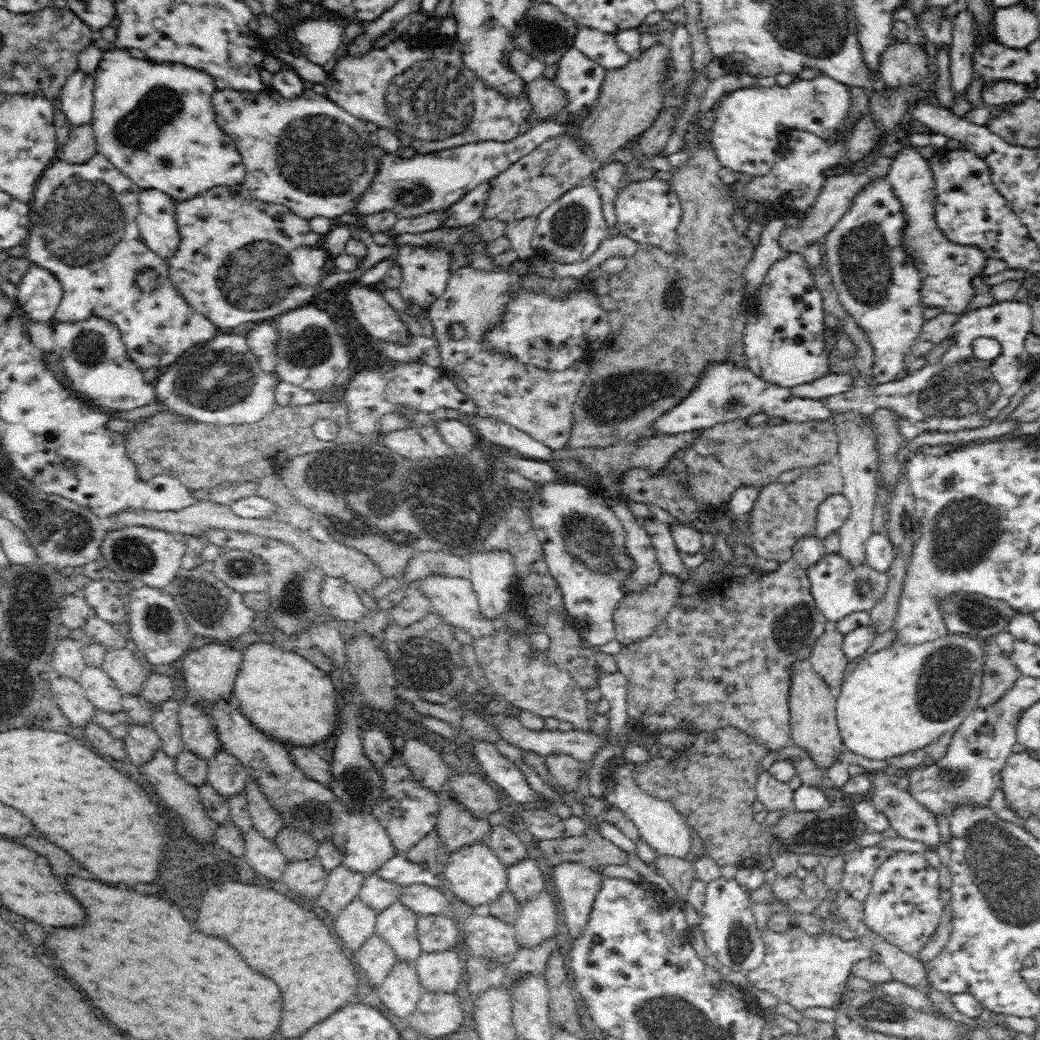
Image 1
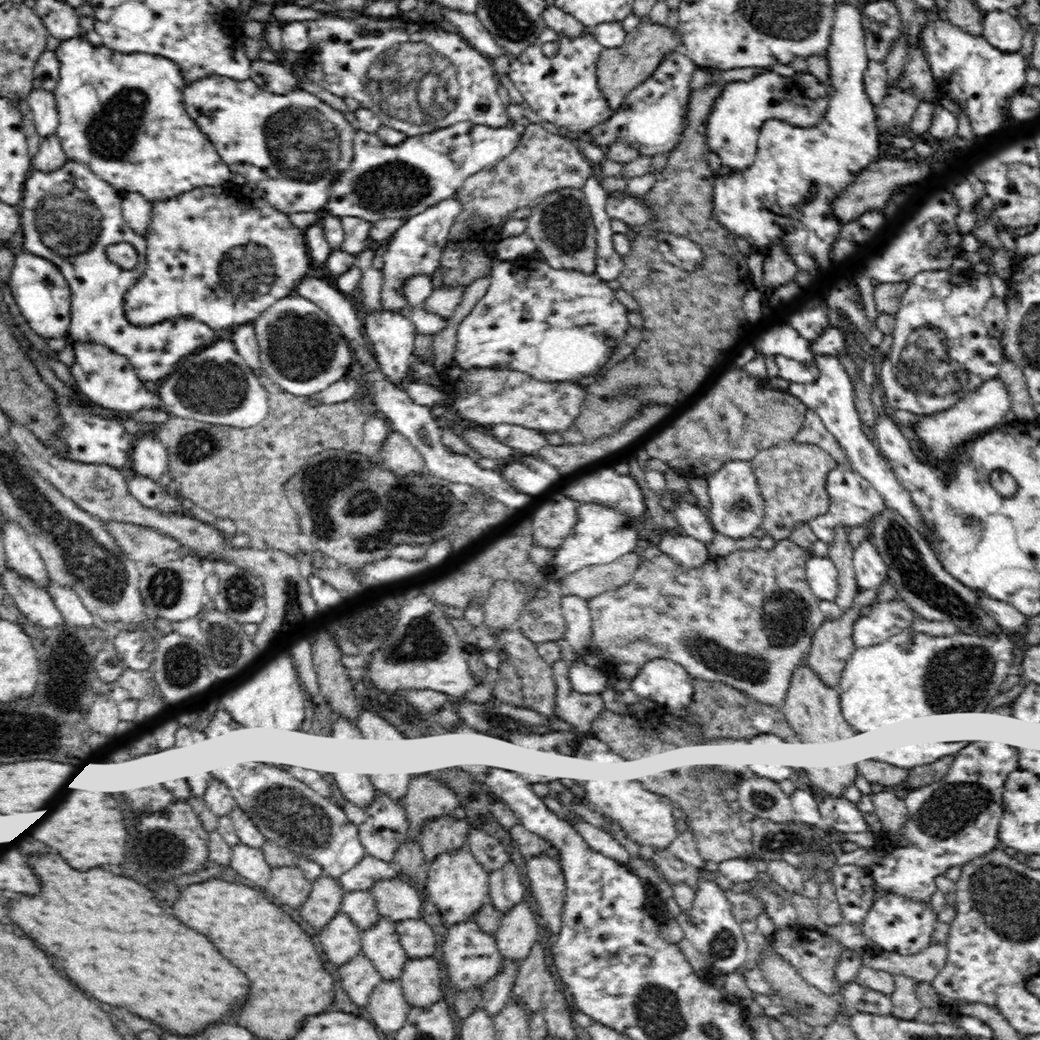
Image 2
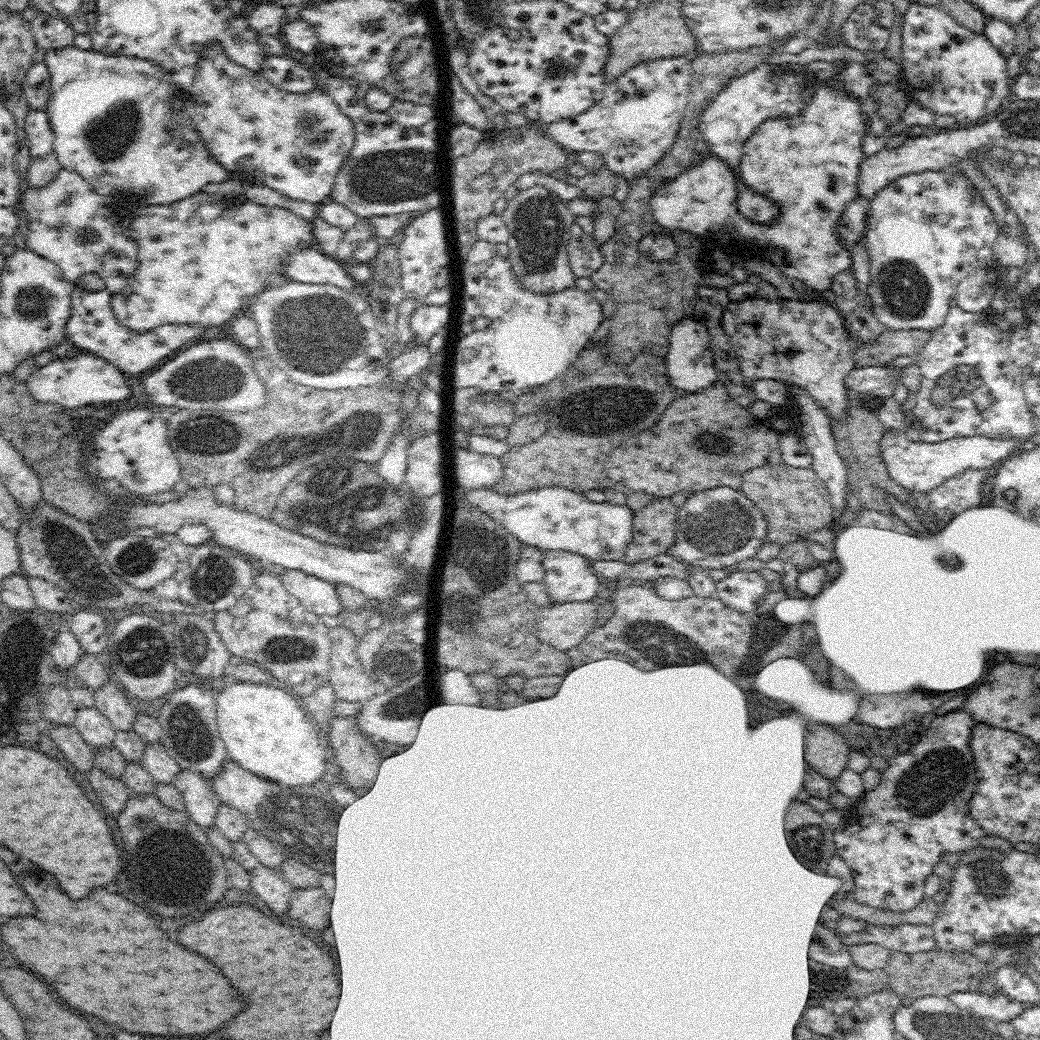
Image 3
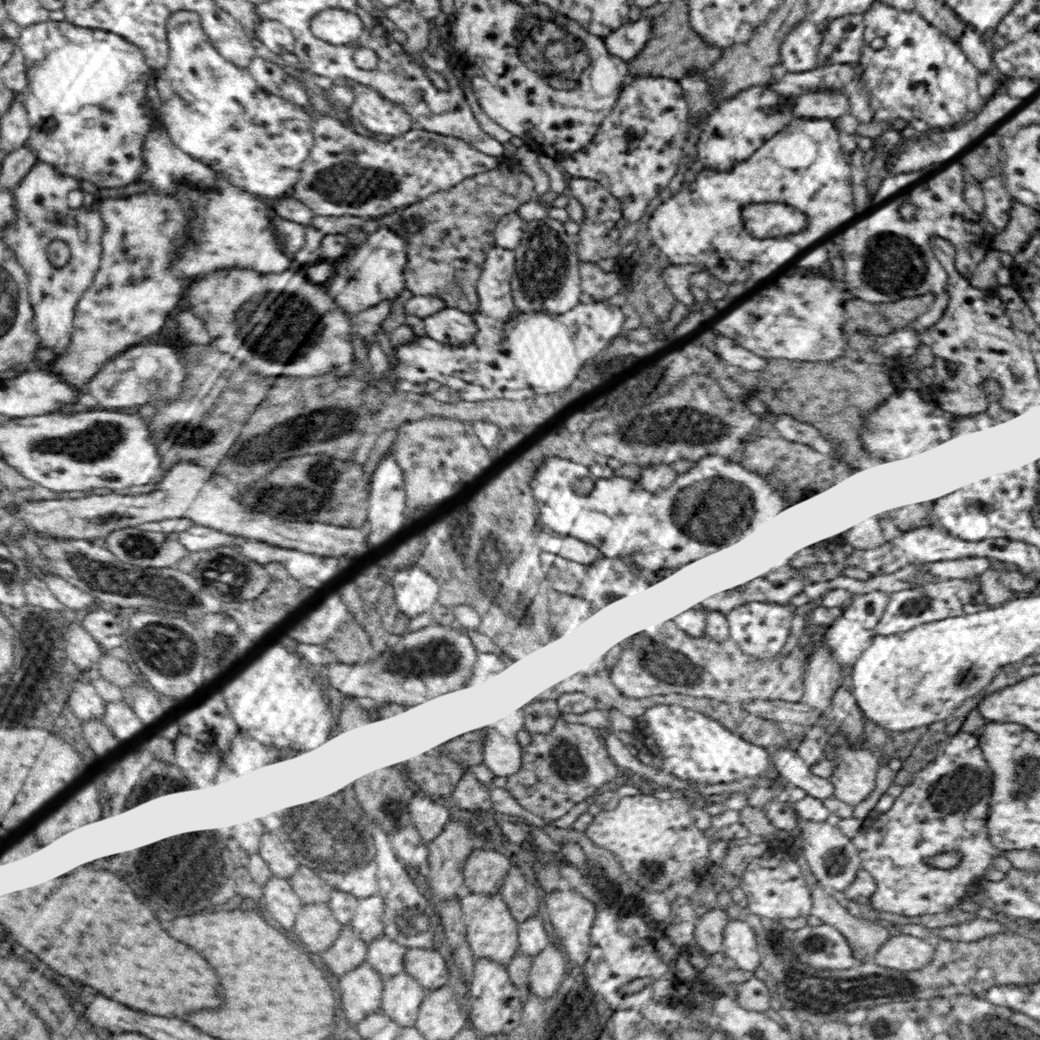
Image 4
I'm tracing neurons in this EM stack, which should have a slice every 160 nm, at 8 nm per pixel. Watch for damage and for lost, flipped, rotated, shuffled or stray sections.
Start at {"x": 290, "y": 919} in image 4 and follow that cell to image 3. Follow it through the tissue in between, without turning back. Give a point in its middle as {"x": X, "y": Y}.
{"x": 267, "y": 884}

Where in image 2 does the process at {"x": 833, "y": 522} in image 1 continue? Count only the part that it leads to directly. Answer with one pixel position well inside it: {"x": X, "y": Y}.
{"x": 852, "y": 498}

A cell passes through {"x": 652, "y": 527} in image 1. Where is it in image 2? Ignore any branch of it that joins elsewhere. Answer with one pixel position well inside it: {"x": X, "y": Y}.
{"x": 686, "y": 550}

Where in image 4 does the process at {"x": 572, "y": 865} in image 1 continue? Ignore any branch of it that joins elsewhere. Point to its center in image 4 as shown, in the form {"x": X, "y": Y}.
{"x": 573, "y": 918}

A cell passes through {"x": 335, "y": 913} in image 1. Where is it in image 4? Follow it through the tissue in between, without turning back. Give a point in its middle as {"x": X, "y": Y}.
{"x": 349, "y": 952}

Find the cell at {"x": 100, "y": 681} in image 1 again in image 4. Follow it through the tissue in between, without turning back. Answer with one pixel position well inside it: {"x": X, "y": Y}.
{"x": 120, "y": 719}

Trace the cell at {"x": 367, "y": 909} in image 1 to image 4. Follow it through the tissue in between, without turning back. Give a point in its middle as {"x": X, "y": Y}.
{"x": 361, "y": 992}

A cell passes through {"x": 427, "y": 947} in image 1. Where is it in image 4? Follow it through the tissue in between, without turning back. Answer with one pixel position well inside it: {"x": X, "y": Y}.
{"x": 427, "y": 965}

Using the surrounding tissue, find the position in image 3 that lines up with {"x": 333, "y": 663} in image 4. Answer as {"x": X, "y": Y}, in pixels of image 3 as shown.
{"x": 326, "y": 711}

